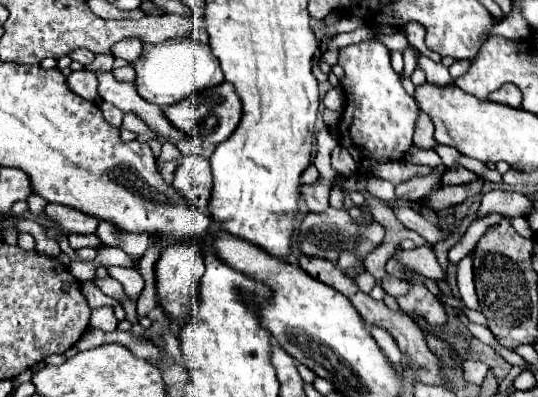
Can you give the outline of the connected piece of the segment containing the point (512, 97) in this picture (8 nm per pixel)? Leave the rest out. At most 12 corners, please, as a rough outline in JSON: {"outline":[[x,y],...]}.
{"outline":[[504,84],[488,100],[520,108],[522,92]]}

